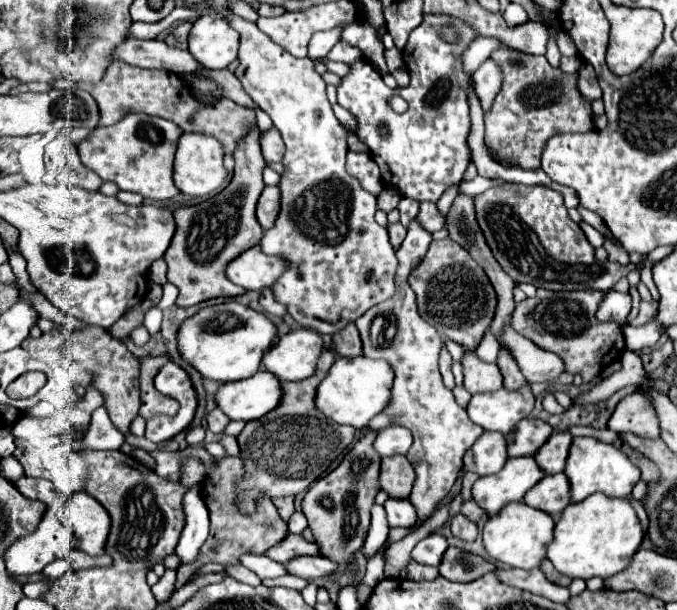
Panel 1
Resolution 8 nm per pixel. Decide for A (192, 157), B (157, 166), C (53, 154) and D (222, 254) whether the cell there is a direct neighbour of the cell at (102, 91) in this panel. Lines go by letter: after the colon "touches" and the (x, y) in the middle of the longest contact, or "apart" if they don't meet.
A: touches (209, 136)
B: touches (147, 114)
C: apart
D: touches (241, 137)

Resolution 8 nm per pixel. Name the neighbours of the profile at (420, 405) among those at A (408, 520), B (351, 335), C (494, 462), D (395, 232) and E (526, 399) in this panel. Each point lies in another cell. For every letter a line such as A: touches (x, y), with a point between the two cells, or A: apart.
A: touches (414, 509)
B: touches (359, 338)
C: touches (477, 439)
D: touches (403, 239)
E: touches (472, 420)

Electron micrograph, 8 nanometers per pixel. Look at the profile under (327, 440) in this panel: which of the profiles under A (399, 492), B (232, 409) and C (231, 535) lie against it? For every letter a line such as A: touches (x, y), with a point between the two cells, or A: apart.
A: apart
B: touches (271, 409)
C: touches (235, 491)

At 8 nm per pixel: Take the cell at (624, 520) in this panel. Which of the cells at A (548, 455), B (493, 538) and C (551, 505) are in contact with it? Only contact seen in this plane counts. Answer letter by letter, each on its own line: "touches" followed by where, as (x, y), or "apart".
A: apart
B: touches (550, 540)
C: touches (561, 511)

